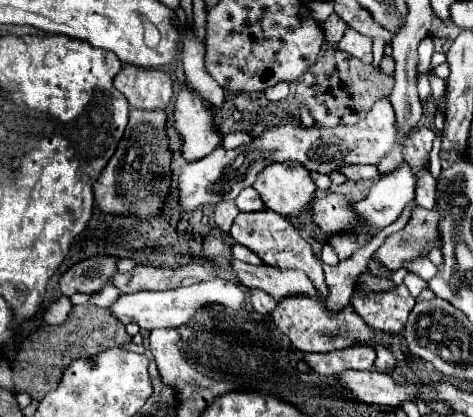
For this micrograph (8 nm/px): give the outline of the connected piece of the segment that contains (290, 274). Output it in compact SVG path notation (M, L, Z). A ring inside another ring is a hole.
M231 259L229 265L233 267L233 277L241 281L241 285L249 289L251 287L261 289L271 297L275 297L277 301L291 293L315 295L315 287L303 271L269 267L269 265L249 265L239 259Z

